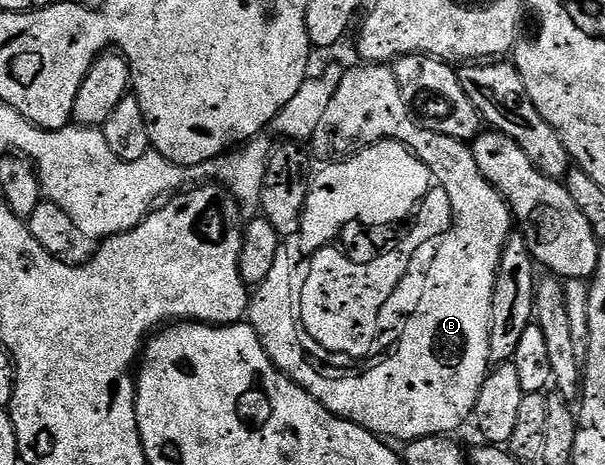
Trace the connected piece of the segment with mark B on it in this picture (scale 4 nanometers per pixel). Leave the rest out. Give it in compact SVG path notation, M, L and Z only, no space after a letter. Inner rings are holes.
M358 63L355 69L348 70L343 77L342 69L338 65L326 65L318 74L316 73L307 76L300 91L292 95L291 101L284 103L284 107L274 120L273 132L278 132L279 138L289 139L295 143L306 143L314 133L313 156L328 157L324 159L350 155L355 152L356 147L374 145L378 141L398 141L406 145L430 168L433 180L443 187L441 191L432 193L424 203L424 206L428 207L424 219L430 219L430 231L436 233L438 227L438 231L444 235L443 258L440 259L440 267L435 267L434 273L430 273L430 284L426 285L426 295L422 297L422 309L418 309L418 317L414 317L414 321L410 321L410 329L406 329L406 341L402 341L402 354L394 357L390 365L382 365L382 369L374 369L374 373L366 374L365 377L353 378L349 382L319 376L315 362L299 353L297 344L301 337L296 312L300 308L296 297L298 277L281 264L272 267L272 275L268 275L268 279L264 279L264 283L253 290L248 309L252 317L254 313L252 318L254 330L276 368L291 377L300 387L304 387L325 409L332 411L337 417L348 419L383 439L399 437L402 443L409 443L421 437L453 434L455 432L453 429L458 429L465 421L471 420L480 395L480 387L484 387L486 374L492 368L490 360L492 295L502 252L512 232L510 206L507 205L505 197L494 188L494 184L484 179L474 158L474 150L467 142L452 139L448 135L440 135L425 124L417 120L414 122L410 118L411 106L406 104L406 97L400 95L396 75L389 64Z

